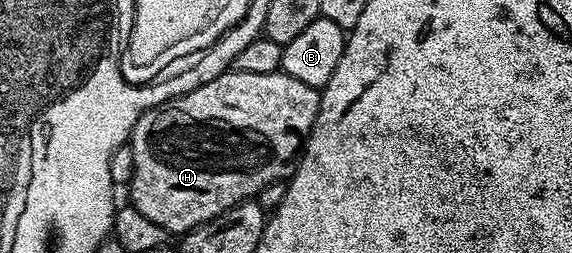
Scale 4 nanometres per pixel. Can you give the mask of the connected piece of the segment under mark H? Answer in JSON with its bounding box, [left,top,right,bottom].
[127,70,320,234]

